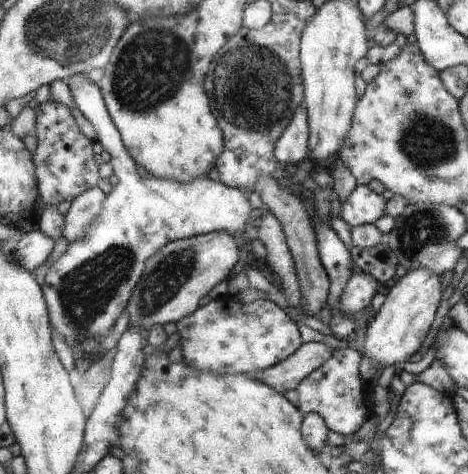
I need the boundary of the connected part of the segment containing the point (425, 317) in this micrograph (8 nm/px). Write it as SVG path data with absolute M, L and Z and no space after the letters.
M415 268L394 282L374 321L367 324L363 352L369 360L388 368L391 364L405 362L419 350L433 326L433 318L443 296L442 280L432 270Z

